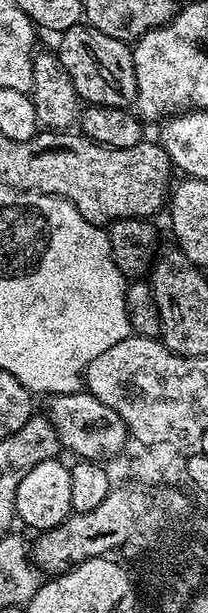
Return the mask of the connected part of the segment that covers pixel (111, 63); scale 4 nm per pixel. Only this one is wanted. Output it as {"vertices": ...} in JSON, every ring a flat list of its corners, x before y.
{"vertices":[[85,22,61,32,59,39,62,40,58,43,56,54,60,65,68,73,79,100,96,107,130,109,135,106,138,90,134,52,123,40,108,37,108,33,100,33,100,29,89,26]]}

